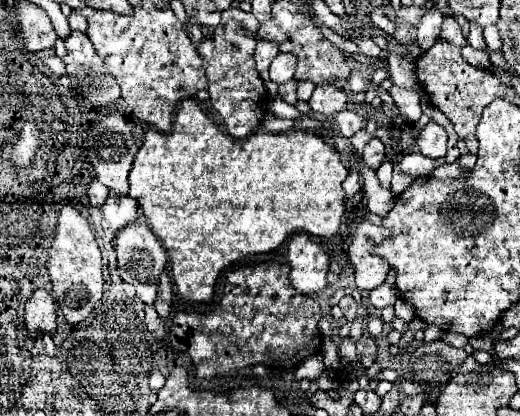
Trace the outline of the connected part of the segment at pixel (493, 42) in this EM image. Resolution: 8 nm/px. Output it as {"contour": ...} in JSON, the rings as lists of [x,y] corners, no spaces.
{"contour":[[[496,26],[484,28],[484,40],[486,40],[486,44],[488,44],[488,50],[500,50],[502,40],[500,40],[500,36],[498,36],[498,28],[496,28]]]}

